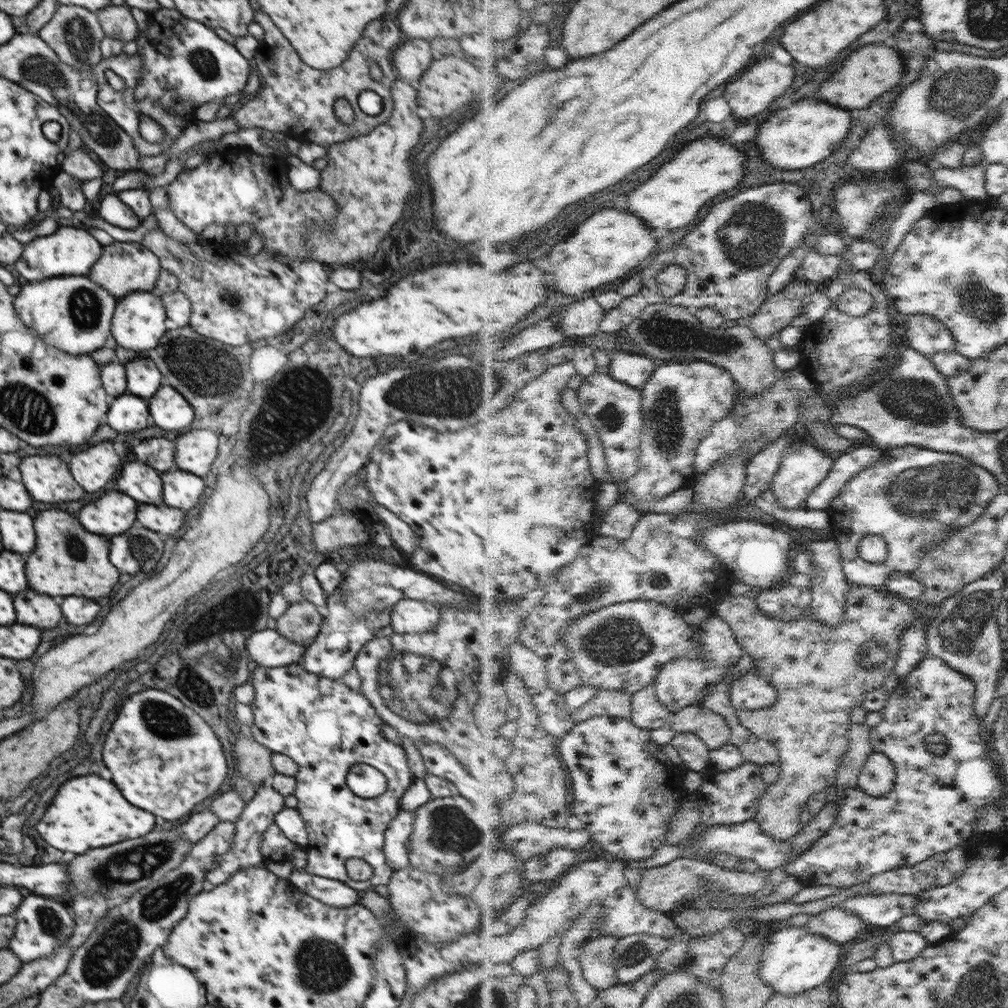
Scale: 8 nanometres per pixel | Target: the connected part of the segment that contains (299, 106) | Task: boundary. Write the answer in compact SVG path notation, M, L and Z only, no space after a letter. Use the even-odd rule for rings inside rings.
M256 10L254 22L264 28L264 36L257 40L259 45L253 61L261 74L261 85L256 93L243 99L233 110L232 116L240 128L263 128L264 131L270 132L290 130L298 136L298 140L330 146L350 140L357 134L368 134L390 118L393 113L392 84L398 78L390 64L390 52L394 52L401 41L400 28L394 20L390 28L388 22L370 22L362 38L356 42L360 50L354 46L340 66L327 71L309 67L264 12ZM369 58L376 59L383 71L380 81L374 81L370 77ZM364 90L372 90L382 97L383 108L378 115L368 115L358 106L358 96ZM339 98L345 98L355 112L355 119L351 125L341 123L334 114L334 103Z

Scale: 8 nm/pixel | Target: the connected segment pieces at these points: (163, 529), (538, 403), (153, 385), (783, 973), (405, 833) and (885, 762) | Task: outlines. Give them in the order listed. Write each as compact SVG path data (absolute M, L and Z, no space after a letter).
M139 504L138 522L142 527L161 534L163 538L176 534L184 526L185 516L182 509L172 508L166 504Z
M544 373L540 378L536 378L536 380L530 381L530 384L527 384L516 396L514 400L510 401L510 404L503 408L501 411L495 413L495 417L492 418L490 415L486 417L486 420L478 420L478 424L474 424L474 426L468 426L468 428L464 428L464 430L457 430L456 432L444 432L442 434L440 432L436 432L436 430L432 430L432 428L426 428L426 426L422 426L420 423L410 422L407 420L399 420L387 426L382 433L381 439L378 440L376 446L372 449L371 456L367 461L367 464L364 466L363 475L364 475L364 485L371 492L372 502L376 502L385 506L393 516L398 517L400 520L403 520L417 536L417 545L416 550L412 553L412 564L418 568L418 570L422 570L422 572L430 572L430 576L438 576L438 578L442 578L442 580L446 580L446 582L454 582L454 584L460 584L462 588L468 588L470 590L470 596L474 597L478 601L514 601L514 600L524 600L532 591L538 591L540 588L547 590L549 588L549 584L552 582L553 578L562 570L564 567L568 567L569 564L572 564L577 558L578 555L581 554L581 550L587 545L590 544L594 534L593 531L593 522L596 520L596 514L598 512L597 508L597 498L598 494L600 494L600 486L602 482L597 478L593 471L593 465L591 464L590 458L590 442L588 440L588 436L586 433L579 427L578 417L571 413L566 406L562 403L564 398L564 394L566 394L566 386L568 384L556 384L554 382L554 378L550 376L550 378L546 378L546 373Z
M136 358L126 364L125 373L128 376L127 392L146 400L152 398L162 385L162 374L152 360Z
M807 923L775 932L763 951L761 973L767 983L776 989L776 993L798 996L826 984L834 970L842 965L847 947L832 938L812 932Z
M399 810L398 814L390 821L385 832L385 845L383 848L387 863L397 871L406 868L409 862L409 852L405 842L413 831L414 816L406 810Z
M873 752L869 758L862 775L860 785L872 796L886 796L897 785L898 770L892 758L885 752Z

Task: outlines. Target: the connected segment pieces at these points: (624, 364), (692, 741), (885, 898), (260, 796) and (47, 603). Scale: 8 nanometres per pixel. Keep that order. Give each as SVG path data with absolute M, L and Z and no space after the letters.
M621 350L611 358L609 371L616 380L643 389L657 368L659 368L659 362L648 354L637 355Z
M695 732L677 733L672 744L679 751L686 769L704 774L713 767L712 748Z
M864 894L850 897L836 906L850 913L860 915L864 921L874 926L896 926L906 916L916 914L917 895L900 894Z
M269 781L256 788L254 798L245 804L242 814L235 822L235 833L231 849L217 858L216 868L205 874L208 886L225 883L238 869L262 865L262 862L265 861L260 848L262 835L275 822L275 814L284 807L284 797L271 787Z
M32 590L18 592L14 596L14 608L20 624L30 624L38 628L54 628L62 618L60 606L50 596L36 594Z

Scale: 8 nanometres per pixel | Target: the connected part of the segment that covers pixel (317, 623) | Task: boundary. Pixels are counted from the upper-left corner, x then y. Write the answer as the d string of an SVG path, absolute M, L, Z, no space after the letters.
M306 600L292 603L276 620L276 632L288 641L308 646L320 633L323 616L316 611L315 605Z

